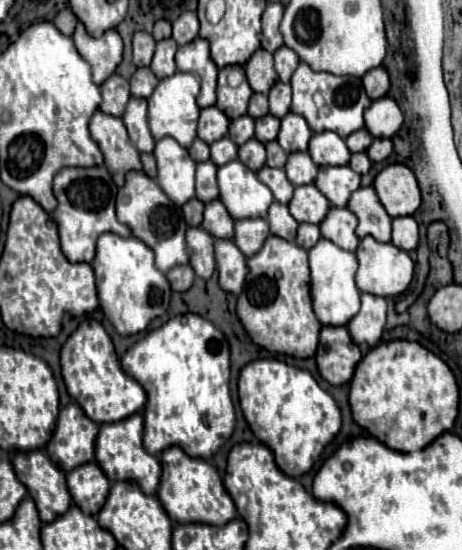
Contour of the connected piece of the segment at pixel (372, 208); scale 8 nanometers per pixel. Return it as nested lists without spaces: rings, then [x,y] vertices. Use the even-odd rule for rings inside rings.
[[[373,186],[369,188],[357,188],[351,198],[347,208],[357,216],[357,236],[373,236],[377,242],[391,242],[391,218],[387,210],[381,206],[377,192]]]

